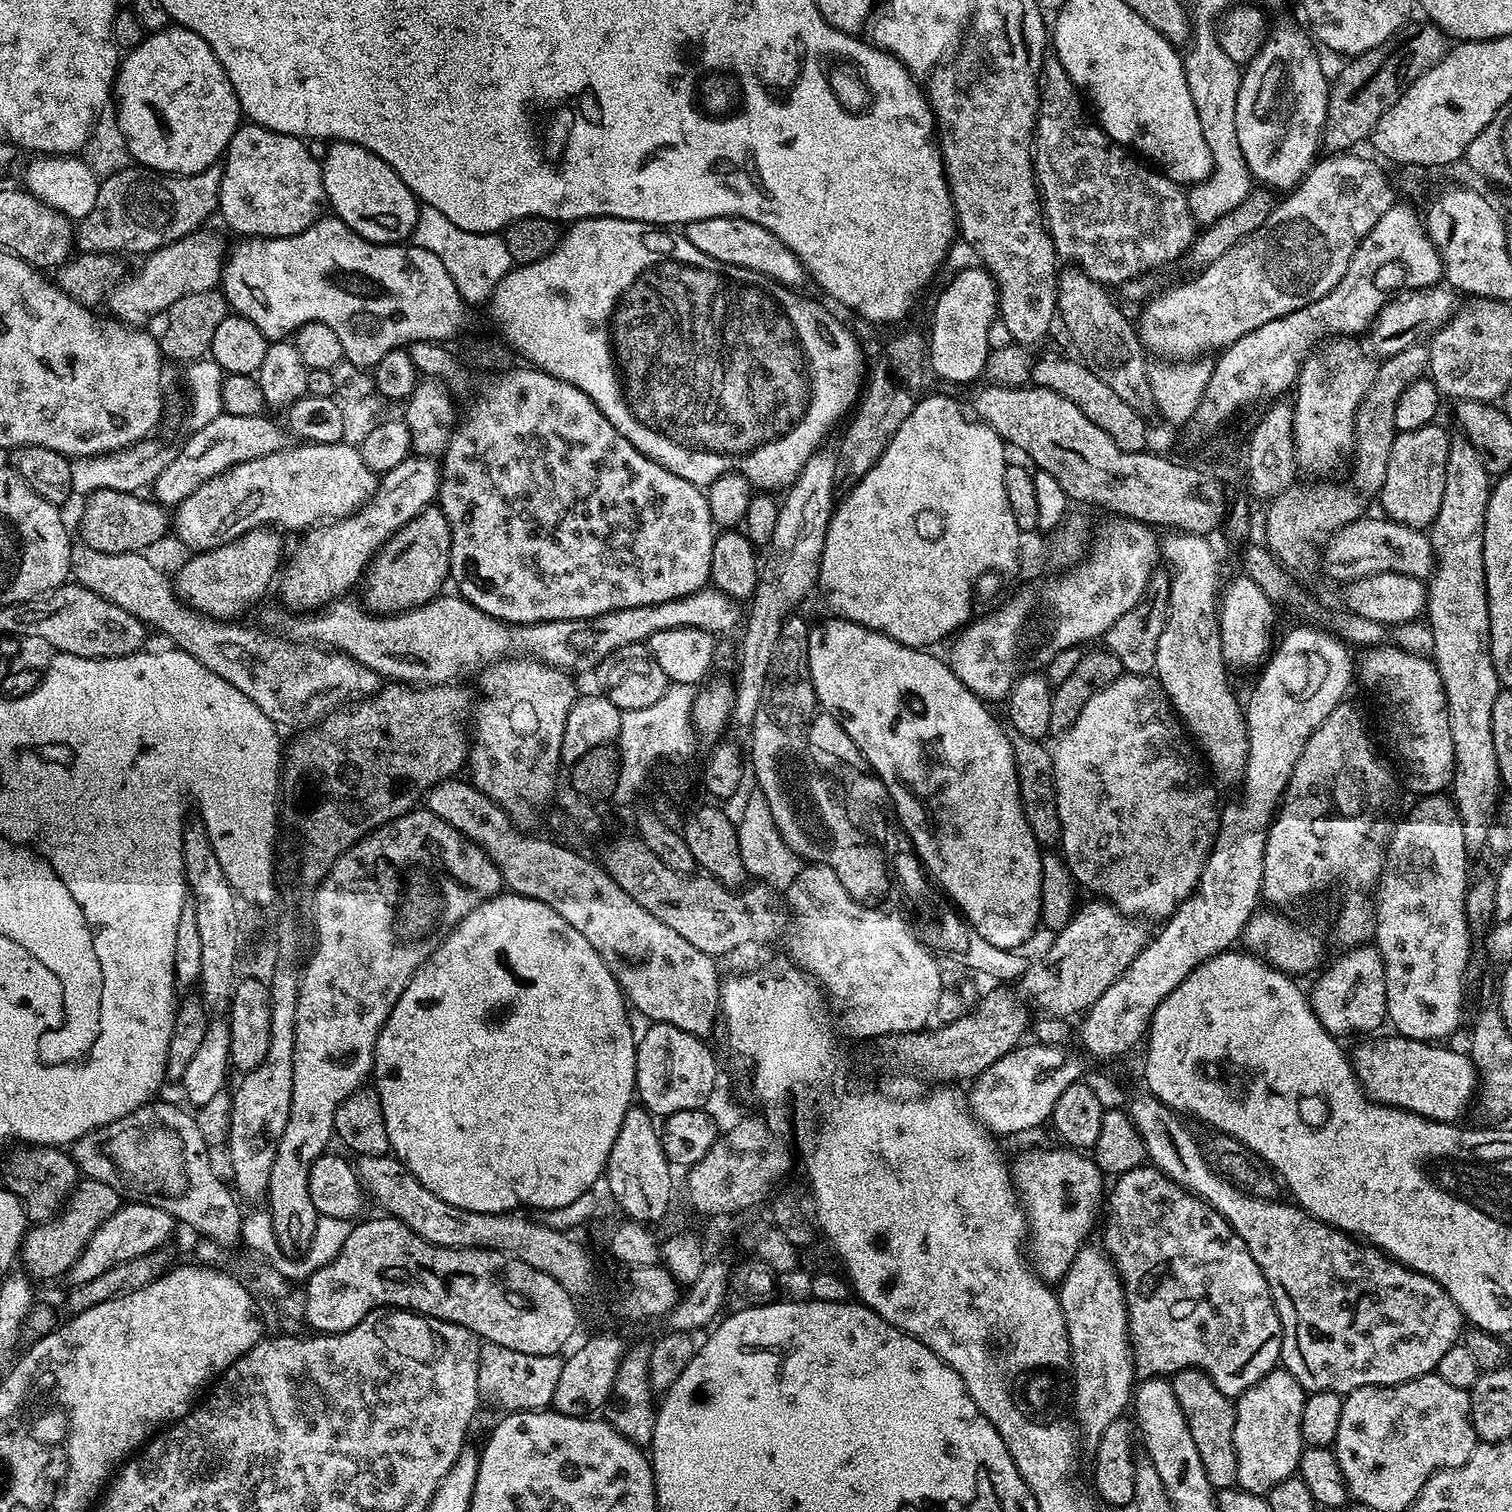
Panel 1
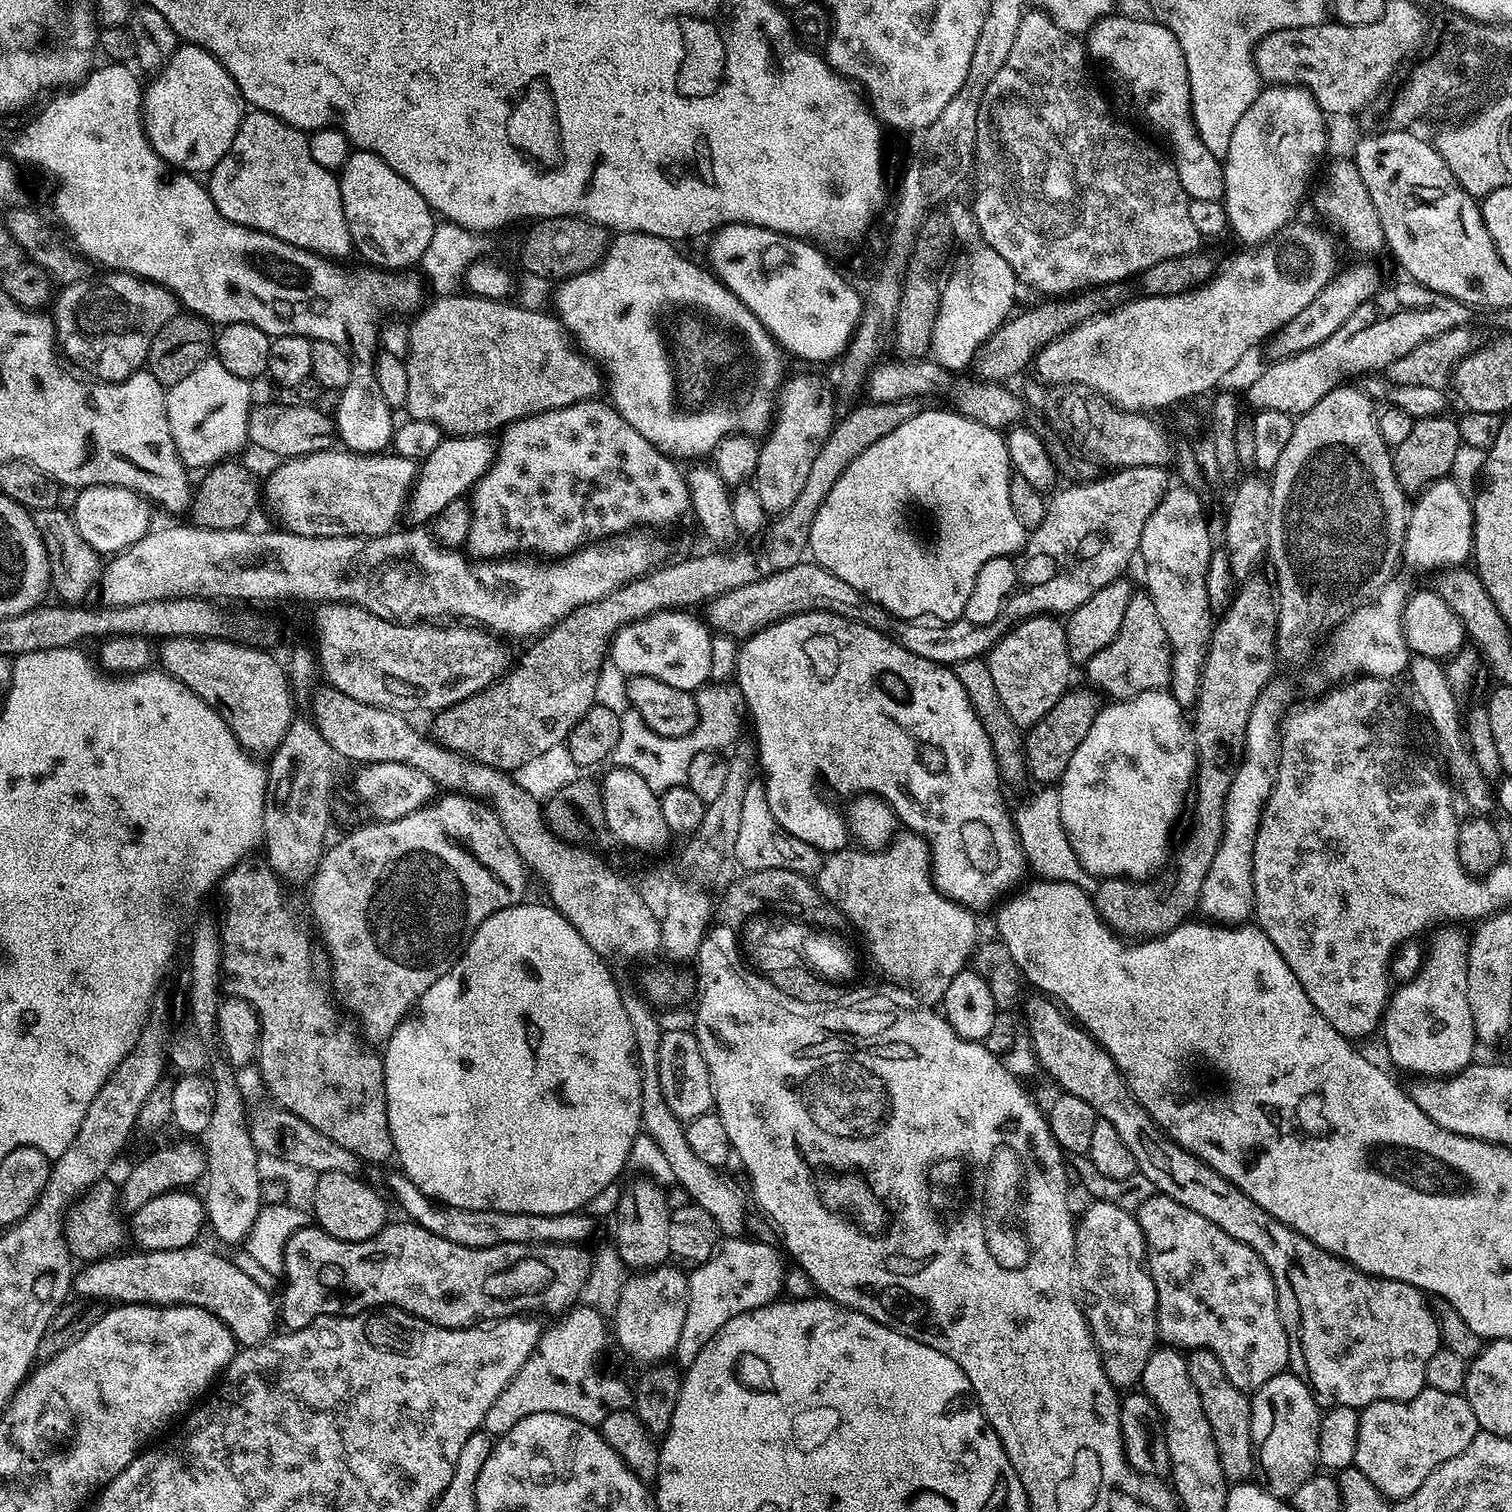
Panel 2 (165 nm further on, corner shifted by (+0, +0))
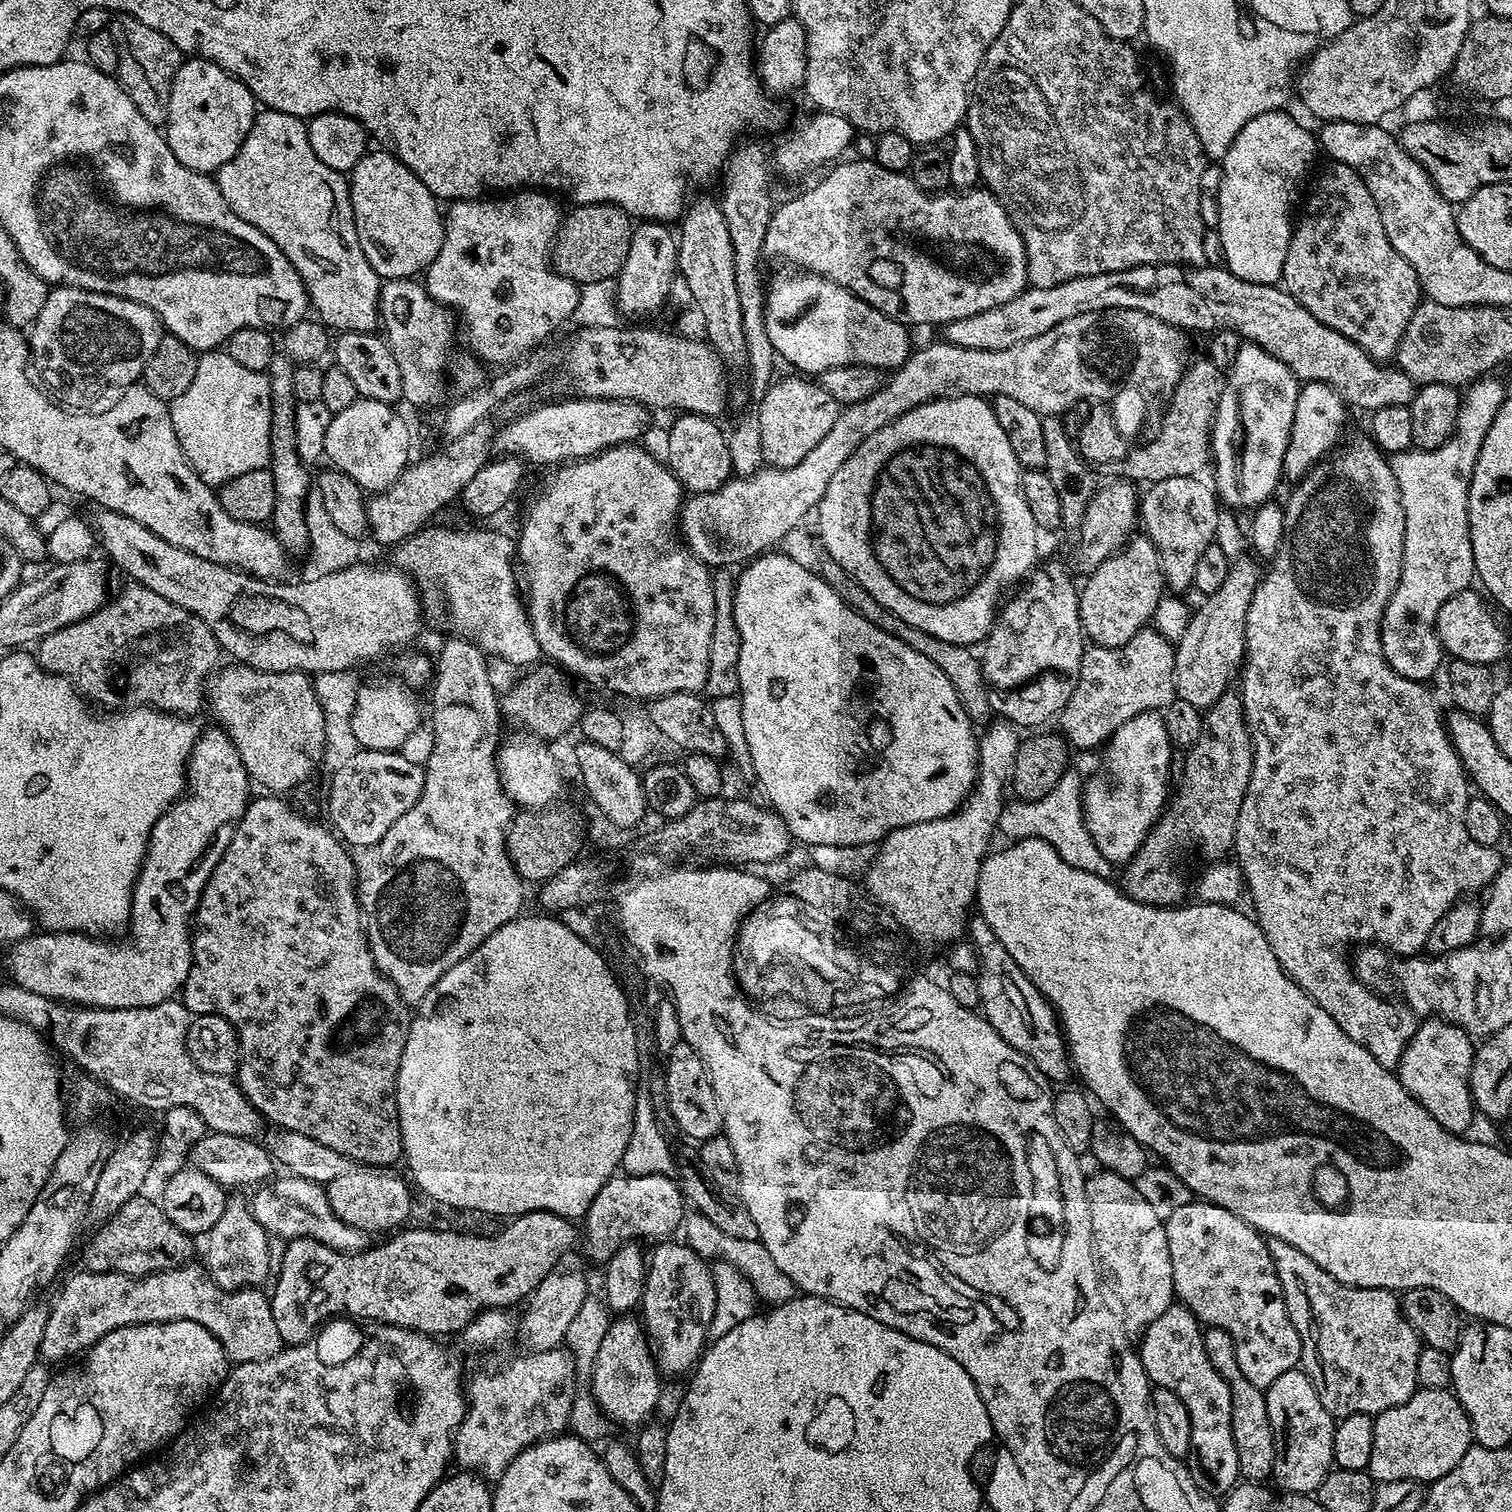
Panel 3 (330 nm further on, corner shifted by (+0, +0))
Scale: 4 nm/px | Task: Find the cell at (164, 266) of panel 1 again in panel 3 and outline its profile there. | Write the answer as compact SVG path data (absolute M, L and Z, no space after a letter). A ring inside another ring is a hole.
M56 286L44 297L36 322L31 325L30 360L35 371L37 368L44 375L43 383L48 383L49 389L69 388L72 392L84 392L87 388L104 388L109 384L115 390L123 390L143 377L146 362L150 354L158 350L161 335L162 325L154 310L138 302L81 288Z

